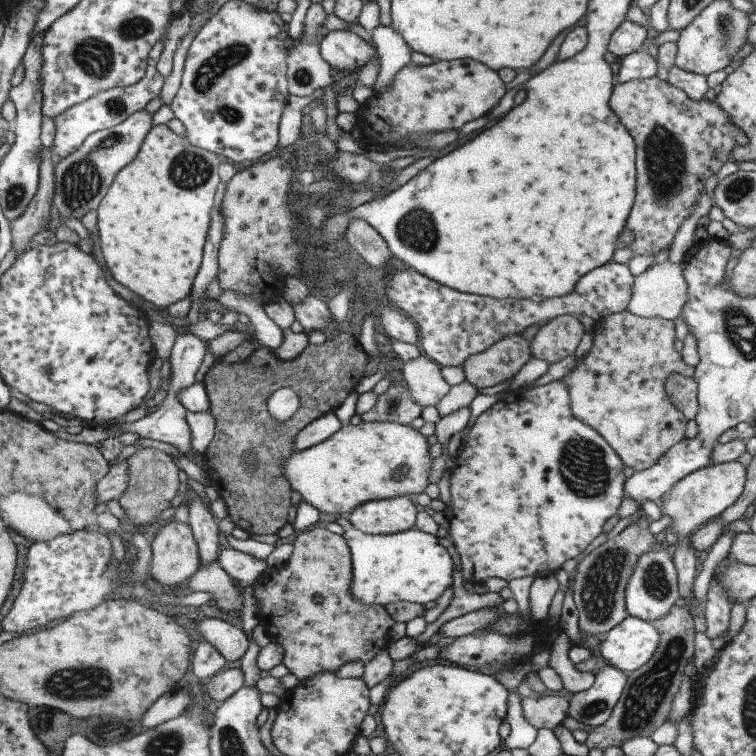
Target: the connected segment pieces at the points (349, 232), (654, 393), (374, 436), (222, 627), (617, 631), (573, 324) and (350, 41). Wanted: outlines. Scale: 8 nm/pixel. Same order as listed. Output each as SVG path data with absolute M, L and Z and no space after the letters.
M359 218L349 220L345 232L346 241L362 256L362 258L375 268L387 268L393 260L393 253L387 241L380 232L369 222Z
M623 310L596 321L592 330L589 352L563 379L570 390L573 414L587 426L595 426L623 454L623 466L641 472L683 440L686 418L665 396L663 382L674 373L692 378L693 367L681 360L673 346L673 321L641 318Z
M362 421L355 426L344 426L319 446L307 448L303 452L294 452L293 456L287 460L283 472L292 489L297 490L307 504L327 514L347 517L349 513L353 513L358 506L365 505L366 502L394 499L398 496L409 497L412 494L416 497L419 493L423 493L425 488L429 488L431 486L429 472L431 464L436 460L429 456L430 447L427 436L411 428L409 424Z
M205 618L193 632L200 634L203 641L211 642L229 662L242 660L251 648L251 638L246 631L221 618Z
M627 615L601 637L599 652L607 666L627 674L653 656L657 642L659 633L650 622Z
M563 315L545 323L530 342L532 356L539 360L545 360L549 364L555 364L564 358L575 354L575 347L583 336L583 326L576 316Z
M337 30L327 33L327 36L323 39L320 44L321 54L323 58L331 64L331 68L337 71L337 78L350 74L351 72L360 71L369 60L378 56L378 60L381 58L381 54L377 52L374 44L370 45L361 36L357 36L355 32L349 30Z

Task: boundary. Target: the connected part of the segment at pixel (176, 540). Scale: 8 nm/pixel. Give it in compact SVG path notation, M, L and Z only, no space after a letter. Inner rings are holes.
M171 518L171 521L156 534L151 548L150 574L159 584L169 586L169 589L175 589L177 586L183 585L183 582L187 582L197 573L202 564L199 544L195 540L190 522L180 522Z

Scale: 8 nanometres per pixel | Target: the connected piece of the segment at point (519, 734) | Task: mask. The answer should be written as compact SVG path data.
M517 692L509 693L508 713L505 722L510 731L504 740L508 749L527 748L535 739L536 728L527 720L523 710L523 700Z

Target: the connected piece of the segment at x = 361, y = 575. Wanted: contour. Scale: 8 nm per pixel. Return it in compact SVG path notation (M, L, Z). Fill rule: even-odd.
M416 526L405 532L390 535L365 534L357 528L343 531L354 561L351 594L363 604L393 604L436 602L447 588L452 588L455 564L439 538Z

